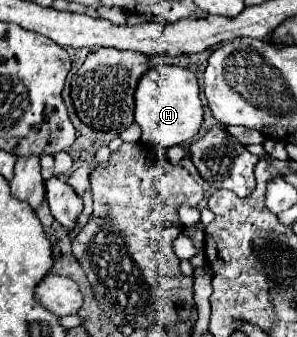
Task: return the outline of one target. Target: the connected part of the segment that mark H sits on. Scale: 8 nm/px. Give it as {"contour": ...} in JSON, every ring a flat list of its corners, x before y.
{"contour":[[154,65,150,67,138,81,134,99,136,111,134,119,142,127,142,141,154,143,158,147,172,147,180,145,194,137,194,133,202,125,202,101,198,97,198,79,190,69,176,67,176,65]]}

